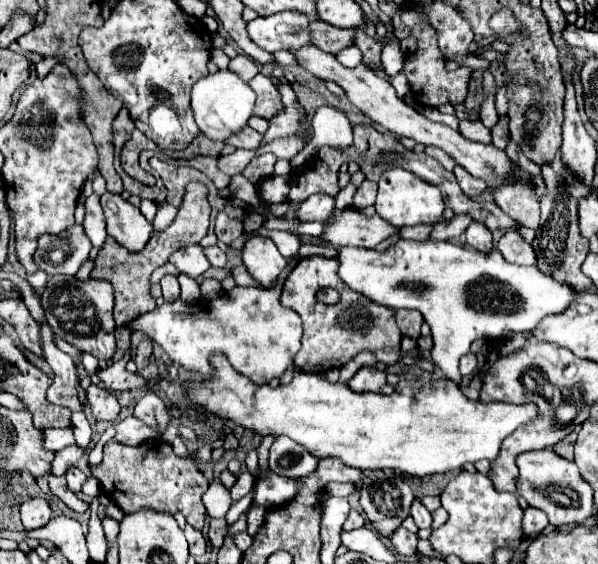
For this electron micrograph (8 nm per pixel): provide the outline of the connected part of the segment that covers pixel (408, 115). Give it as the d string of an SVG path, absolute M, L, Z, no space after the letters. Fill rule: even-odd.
M301 47L301 51L295 51L295 57L299 61L299 65L303 69L307 69L309 73L313 73L315 77L323 79L323 81L333 81L337 83L345 95L349 97L349 101L363 113L367 115L373 123L377 123L381 129L393 133L393 135L399 135L399 137L411 137L415 143L423 143L423 145L433 145L433 147L439 147L443 149L447 155L451 155L457 165L465 167L471 175L483 179L489 187L499 187L501 183L511 183L511 175L509 175L509 169L511 169L511 163L509 163L509 157L505 155L503 149L497 149L495 145L483 145L483 143L473 143L473 141L467 141L459 131L453 131L451 127L447 125L441 125L441 123L433 123L429 121L427 117L423 117L419 111L415 111L413 107L405 105L397 95L395 95L395 89L391 83L379 79L377 75L373 75L373 71L369 71L363 63L349 69L345 65L341 65L337 61L335 55L329 55L317 47Z

